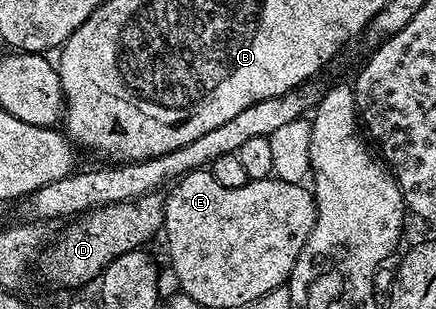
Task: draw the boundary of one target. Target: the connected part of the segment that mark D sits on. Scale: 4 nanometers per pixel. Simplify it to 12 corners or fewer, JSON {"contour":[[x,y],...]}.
{"contour":[[164,194],[72,220],[42,258],[44,279],[75,289],[117,255],[160,236]]}

